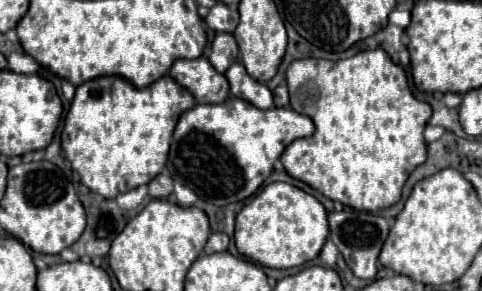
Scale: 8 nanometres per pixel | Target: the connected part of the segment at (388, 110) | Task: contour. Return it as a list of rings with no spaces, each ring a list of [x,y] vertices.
[[[373,49],[373,51],[361,51],[349,59],[343,59],[343,61],[327,61],[327,59],[297,59],[289,65],[287,69],[287,87],[289,87],[289,97],[291,97],[291,107],[297,111],[297,113],[303,113],[307,117],[313,119],[315,123],[315,133],[307,139],[297,139],[293,141],[285,153],[281,155],[281,163],[285,165],[287,173],[307,185],[311,185],[315,191],[323,193],[325,197],[333,199],[333,201],[339,201],[347,207],[353,207],[357,211],[377,211],[377,209],[383,209],[383,207],[391,207],[395,205],[399,199],[401,199],[401,189],[407,181],[407,177],[411,175],[411,171],[415,167],[419,167],[421,163],[425,163],[427,159],[427,143],[425,143],[425,137],[423,137],[423,131],[425,131],[425,125],[433,113],[431,105],[425,103],[425,101],[419,101],[413,97],[413,93],[409,91],[409,83],[407,83],[407,73],[397,65],[393,63],[393,59],[383,51],[383,49]]]

